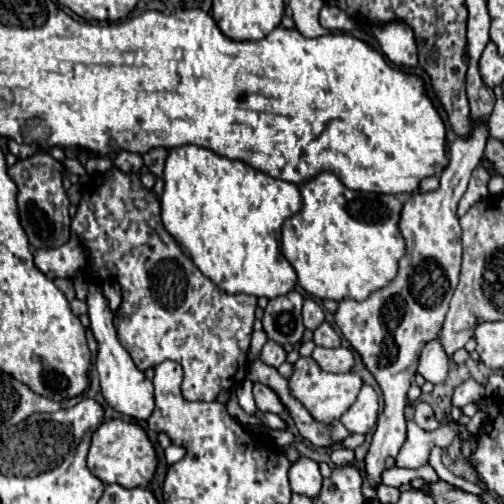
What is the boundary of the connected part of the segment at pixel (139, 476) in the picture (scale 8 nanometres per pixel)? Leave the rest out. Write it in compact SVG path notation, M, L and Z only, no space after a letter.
M110 419L98 427L92 437L90 453L88 453L90 471L100 477L106 485L118 483L124 487L144 487L156 473L158 455L148 437L148 433L138 423L126 423L122 419Z

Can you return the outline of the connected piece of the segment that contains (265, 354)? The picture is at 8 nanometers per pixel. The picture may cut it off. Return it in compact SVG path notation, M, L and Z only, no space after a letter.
M268 341L264 347L262 347L262 353L260 353L260 359L270 365L270 367L280 367L284 361L286 361L286 351L276 345L274 341Z

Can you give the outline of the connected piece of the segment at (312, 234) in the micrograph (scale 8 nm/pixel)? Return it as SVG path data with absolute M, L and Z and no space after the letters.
M320 173L314 179L302 183L300 193L304 201L302 211L284 221L280 247L284 257L298 273L298 283L302 289L320 299L342 301L348 297L354 301L364 301L372 291L386 287L396 277L398 261L406 255L406 243L398 229L402 211L402 201L398 197L352 191L344 187L334 173Z

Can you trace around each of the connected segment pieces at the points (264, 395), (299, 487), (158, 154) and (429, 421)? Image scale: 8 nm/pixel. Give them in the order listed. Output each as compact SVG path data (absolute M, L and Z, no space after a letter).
M254 383L252 393L254 393L254 401L258 405L258 411L262 411L262 413L270 411L270 413L276 413L276 415L284 413L284 405L280 405L280 399L276 397L276 393L272 393L272 389L268 389L266 385Z
M300 457L290 465L288 479L294 493L308 495L308 497L316 497L316 493L320 493L322 475L318 471L318 463L308 457Z
M152 149L144 155L144 163L146 167L156 175L156 177L162 177L164 173L164 159L168 157L168 151L164 149Z
M420 401L416 407L414 407L414 421L422 427L422 429L426 429L426 431L434 431L434 429L438 429L438 419L436 419L436 415L434 415L434 409L426 403L426 401Z

